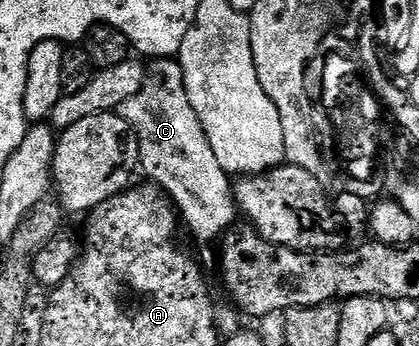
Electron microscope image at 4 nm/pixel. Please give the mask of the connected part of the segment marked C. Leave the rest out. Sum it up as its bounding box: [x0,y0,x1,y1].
[118,57,238,237]

